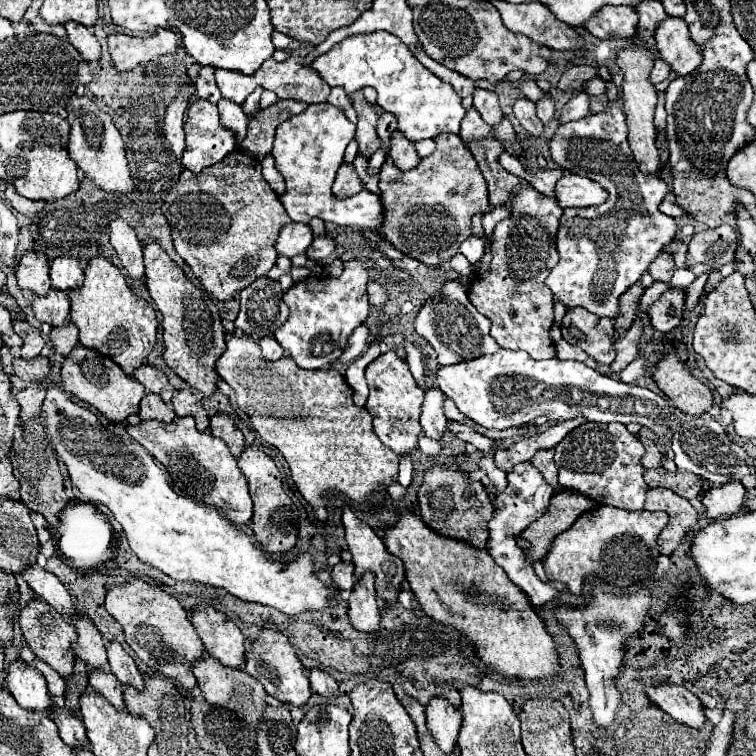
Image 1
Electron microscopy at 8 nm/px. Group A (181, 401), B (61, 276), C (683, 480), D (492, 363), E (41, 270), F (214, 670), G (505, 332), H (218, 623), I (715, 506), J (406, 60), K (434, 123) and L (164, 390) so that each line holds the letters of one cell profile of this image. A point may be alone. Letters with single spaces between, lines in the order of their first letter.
A
B
C
D
E
F
G
H
I
J K
L

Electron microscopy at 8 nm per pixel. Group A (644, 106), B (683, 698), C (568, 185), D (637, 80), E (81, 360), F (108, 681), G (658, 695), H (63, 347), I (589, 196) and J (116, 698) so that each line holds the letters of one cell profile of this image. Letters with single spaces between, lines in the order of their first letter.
A D
B G
C I
E
F J
H

